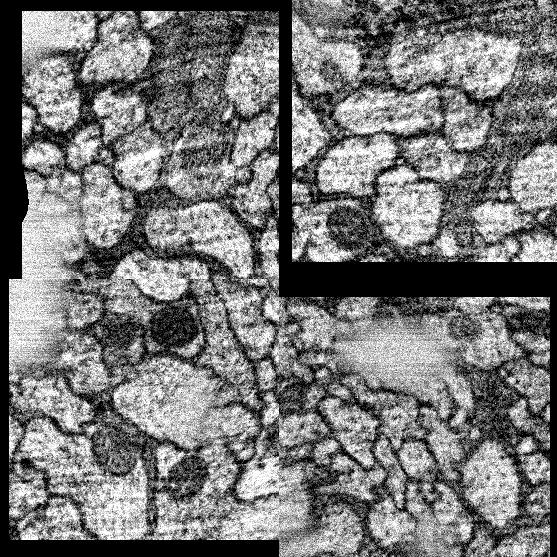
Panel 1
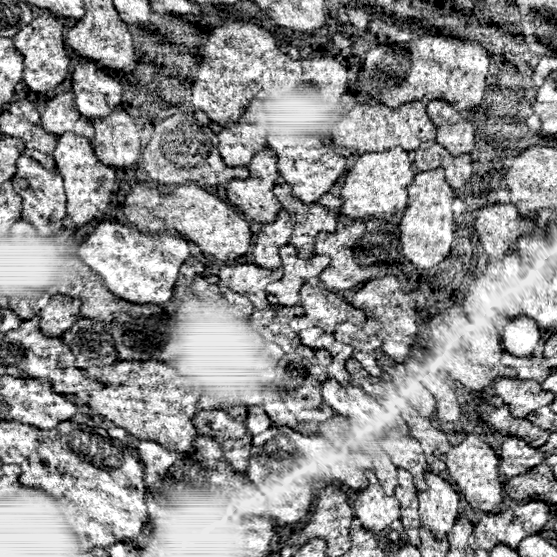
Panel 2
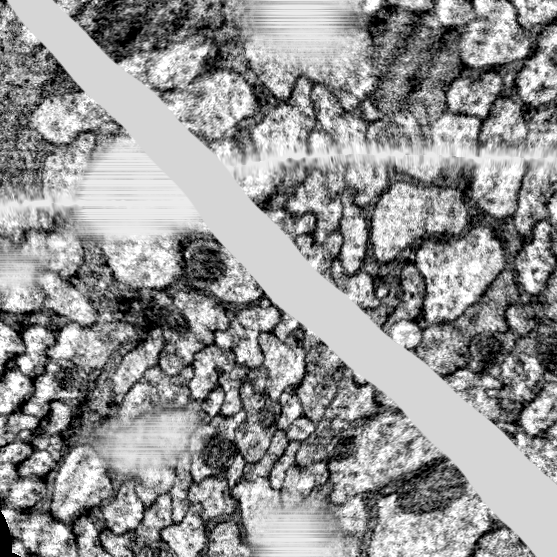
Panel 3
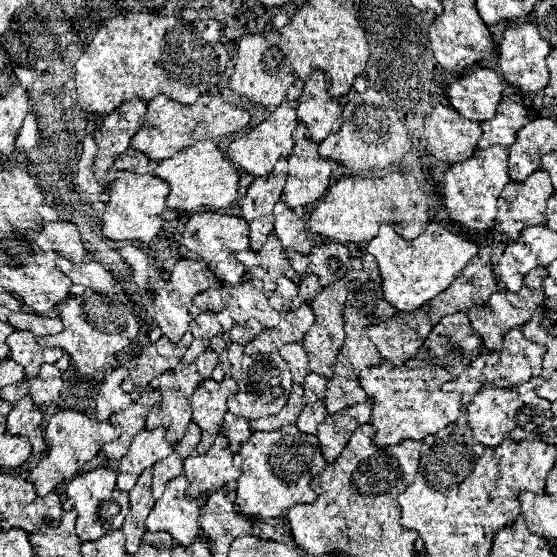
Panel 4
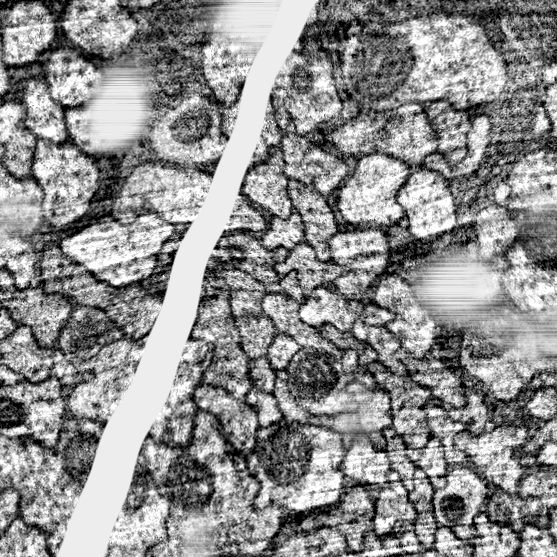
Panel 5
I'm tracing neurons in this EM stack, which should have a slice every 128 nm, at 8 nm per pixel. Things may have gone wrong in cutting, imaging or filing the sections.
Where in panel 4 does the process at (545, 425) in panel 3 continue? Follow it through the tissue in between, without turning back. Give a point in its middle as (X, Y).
(513, 413)

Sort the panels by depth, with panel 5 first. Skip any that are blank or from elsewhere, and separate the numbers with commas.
5, 4, 2, 1, 3

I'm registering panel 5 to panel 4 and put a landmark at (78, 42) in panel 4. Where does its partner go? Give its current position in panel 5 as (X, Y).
(507, 42)

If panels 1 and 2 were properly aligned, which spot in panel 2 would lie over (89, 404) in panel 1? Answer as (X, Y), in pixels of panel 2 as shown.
(60, 407)

